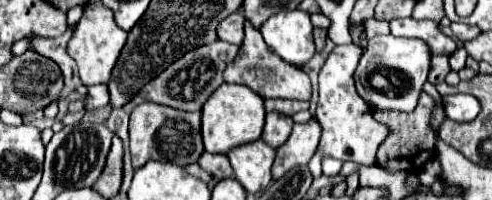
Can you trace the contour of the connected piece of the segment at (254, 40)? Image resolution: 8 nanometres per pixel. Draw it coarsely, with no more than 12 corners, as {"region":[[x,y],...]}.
{"region":[[246,21],[246,37],[224,71],[262,99],[310,101],[310,77],[280,61]]}

